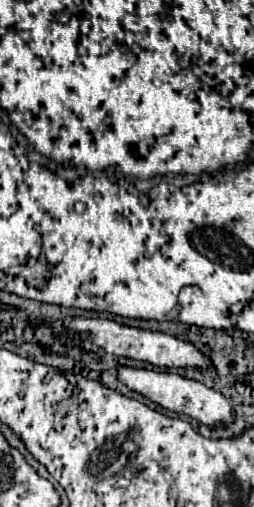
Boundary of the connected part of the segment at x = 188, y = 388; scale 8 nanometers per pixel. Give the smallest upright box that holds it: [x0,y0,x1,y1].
[116,367,232,427]

